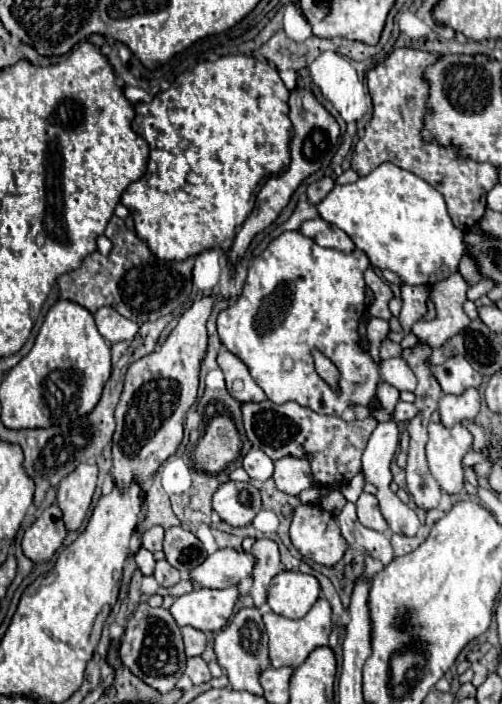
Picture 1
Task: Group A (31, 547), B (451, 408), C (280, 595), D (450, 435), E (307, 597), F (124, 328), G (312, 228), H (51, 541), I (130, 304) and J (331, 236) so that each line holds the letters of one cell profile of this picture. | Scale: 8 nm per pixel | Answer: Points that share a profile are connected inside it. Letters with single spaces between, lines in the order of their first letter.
A H
B
C E
D
F
G J
I

